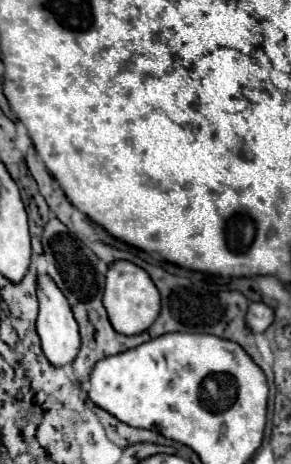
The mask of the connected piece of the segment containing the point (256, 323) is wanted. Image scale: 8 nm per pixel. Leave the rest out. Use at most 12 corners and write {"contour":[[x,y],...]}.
{"contour":[[250,303],[246,321],[254,333],[272,325],[274,309]]}

